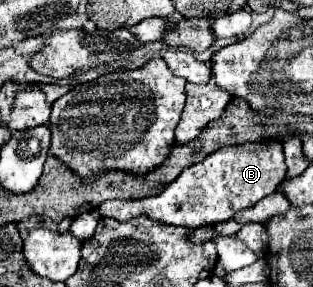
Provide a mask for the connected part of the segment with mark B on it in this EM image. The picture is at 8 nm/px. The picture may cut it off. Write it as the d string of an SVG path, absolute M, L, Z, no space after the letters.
M268 139L258 143L244 143L222 147L210 153L204 161L184 169L178 179L168 183L160 195L136 199L136 201L104 201L98 207L102 217L116 221L130 221L136 217L148 217L168 225L184 225L190 229L220 223L230 219L238 209L254 205L258 199L272 195L286 177L286 163L282 155L282 141Z

